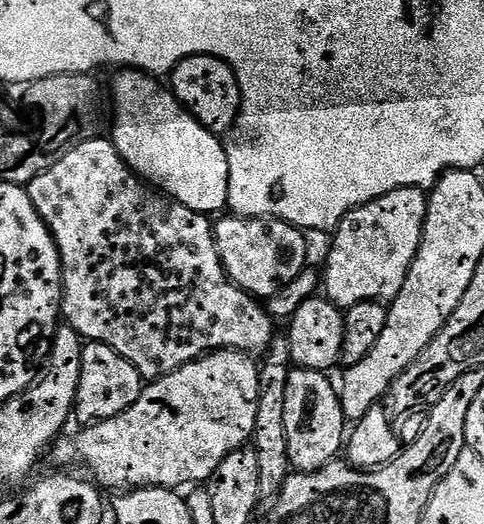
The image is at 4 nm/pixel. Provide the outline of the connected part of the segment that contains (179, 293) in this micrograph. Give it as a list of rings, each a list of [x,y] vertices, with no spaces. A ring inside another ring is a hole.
[[[94,137],[83,140],[75,149],[71,149],[71,153],[67,153],[58,163],[51,165],[51,169],[39,173],[39,177],[35,177],[27,184],[31,201],[41,220],[49,226],[49,231],[53,234],[53,240],[61,258],[61,282],[63,284],[61,315],[64,322],[68,326],[74,327],[82,340],[107,345],[111,349],[115,349],[115,353],[119,353],[127,361],[131,361],[131,365],[142,369],[165,367],[161,369],[174,371],[185,363],[192,363],[194,359],[222,349],[243,351],[253,357],[260,356],[268,350],[275,334],[275,328],[273,328],[275,320],[248,291],[242,291],[234,283],[230,283],[225,266],[221,264],[217,242],[213,236],[215,227],[210,216],[195,213],[195,209],[187,209],[187,205],[176,203],[174,199],[158,193],[125,164],[125,159],[115,149],[112,138],[101,138]]]

